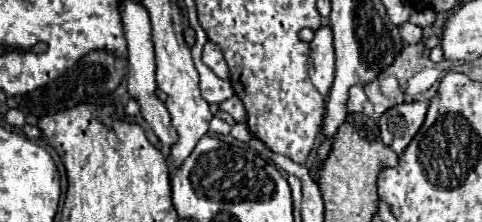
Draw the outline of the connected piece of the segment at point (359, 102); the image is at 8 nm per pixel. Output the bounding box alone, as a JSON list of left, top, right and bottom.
[347,85,365,113]

